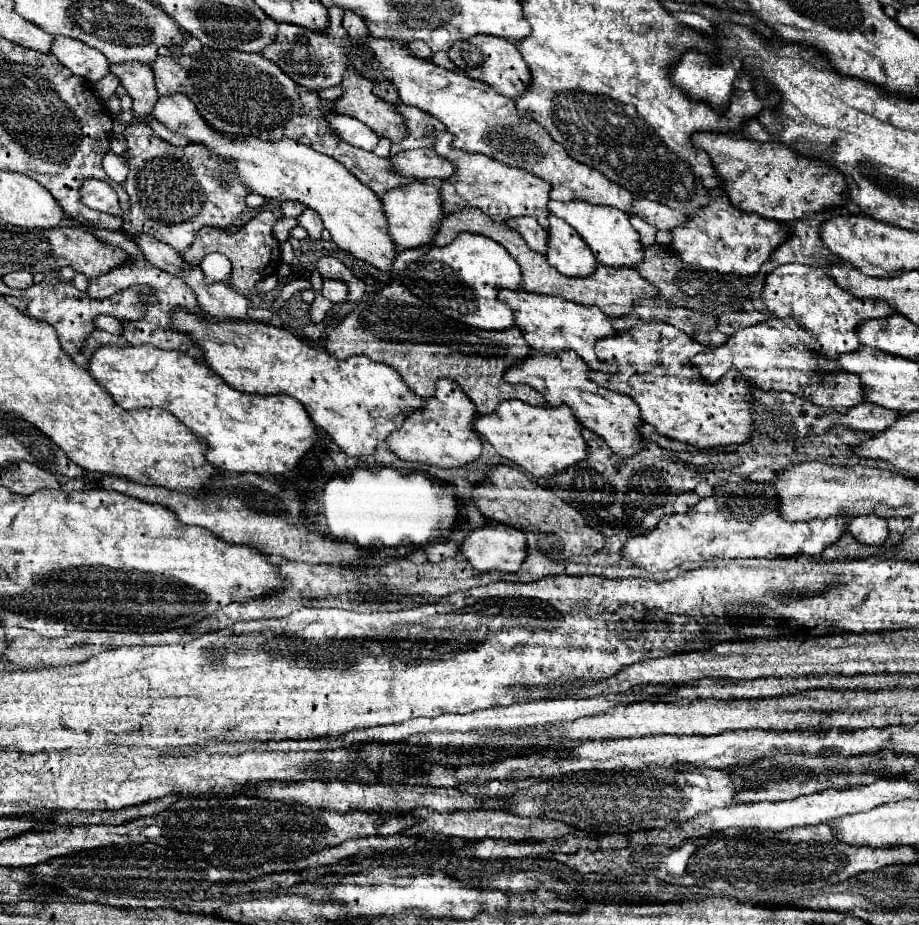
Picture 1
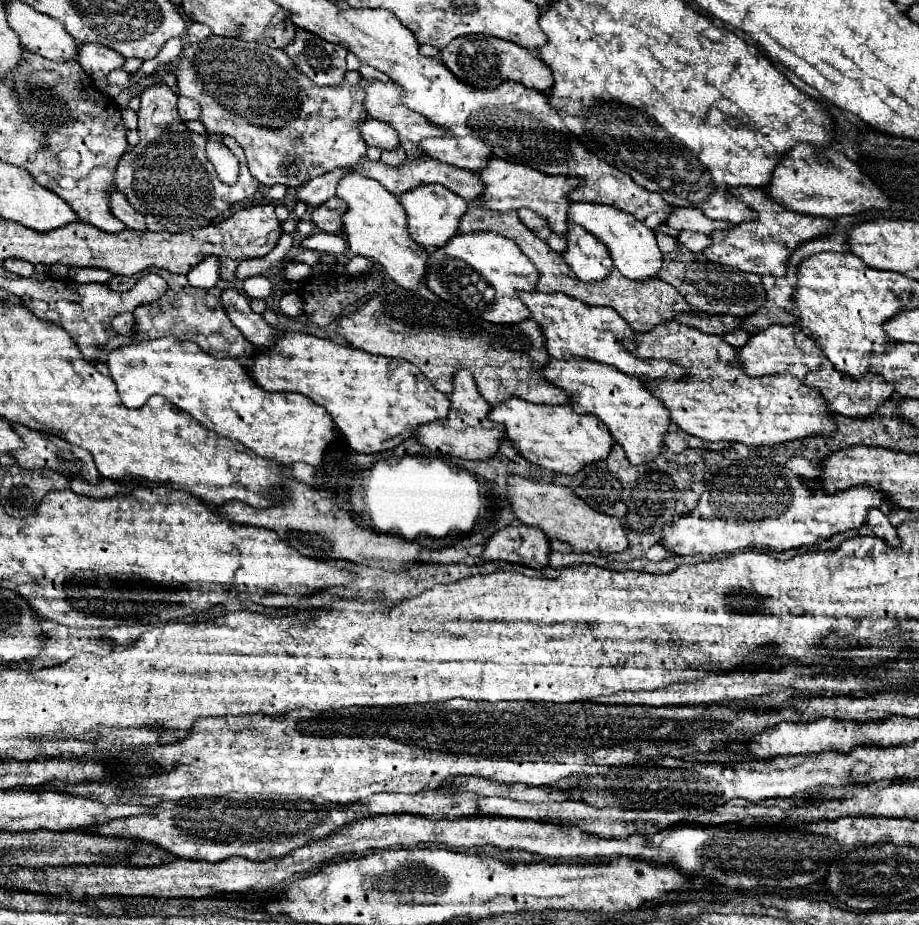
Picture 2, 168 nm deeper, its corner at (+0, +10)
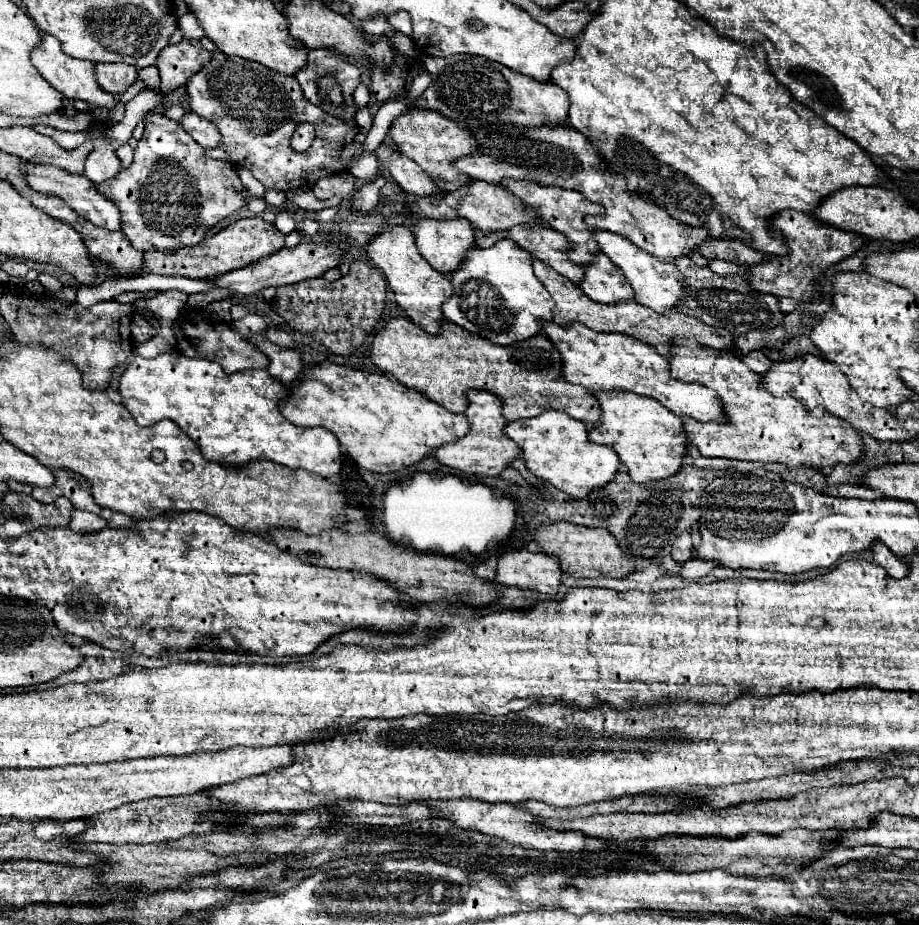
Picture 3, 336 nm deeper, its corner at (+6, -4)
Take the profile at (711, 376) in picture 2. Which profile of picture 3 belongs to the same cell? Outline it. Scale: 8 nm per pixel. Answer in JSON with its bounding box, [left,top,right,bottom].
[671,343,865,469]

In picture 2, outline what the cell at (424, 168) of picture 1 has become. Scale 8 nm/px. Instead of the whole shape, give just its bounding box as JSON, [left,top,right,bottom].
[421,137,491,171]

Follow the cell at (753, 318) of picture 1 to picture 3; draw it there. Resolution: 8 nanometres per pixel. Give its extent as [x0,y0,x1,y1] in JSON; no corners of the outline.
[763,337,823,361]

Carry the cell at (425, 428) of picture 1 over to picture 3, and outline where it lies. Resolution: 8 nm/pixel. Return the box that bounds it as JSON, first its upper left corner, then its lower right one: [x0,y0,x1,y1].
[437,391,521,477]

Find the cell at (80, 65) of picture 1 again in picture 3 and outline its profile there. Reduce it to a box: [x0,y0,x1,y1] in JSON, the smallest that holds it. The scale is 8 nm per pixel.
[95,63,139,95]

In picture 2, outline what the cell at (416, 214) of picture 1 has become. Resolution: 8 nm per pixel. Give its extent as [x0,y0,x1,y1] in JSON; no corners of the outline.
[399,185,467,247]

